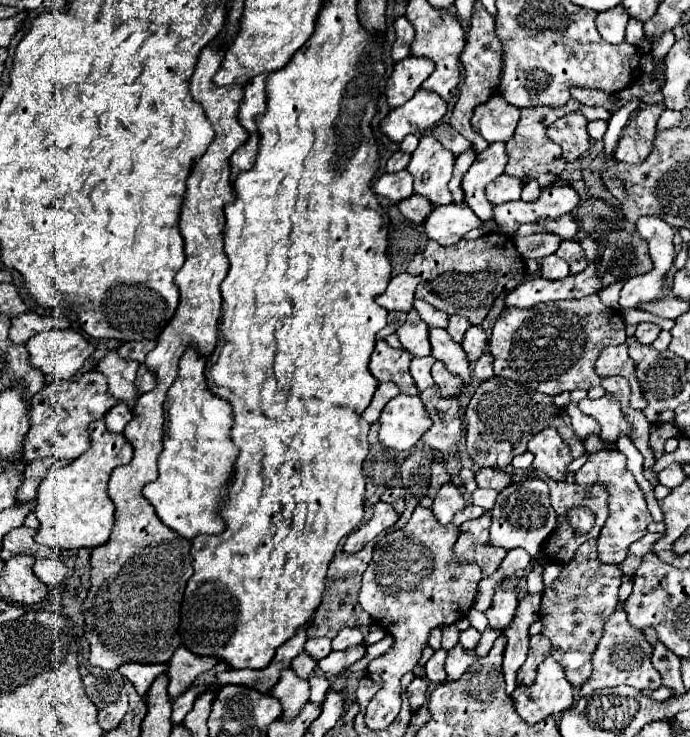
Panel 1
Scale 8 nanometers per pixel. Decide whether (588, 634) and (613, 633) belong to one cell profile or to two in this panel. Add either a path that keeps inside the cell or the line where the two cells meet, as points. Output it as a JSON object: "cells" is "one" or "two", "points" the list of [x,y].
{"cells":"two","points":[[578,689],[590,677],[590,672],[592,672],[591,655],[593,655],[593,651],[597,647],[598,640],[601,639],[606,620],[618,608]]}

